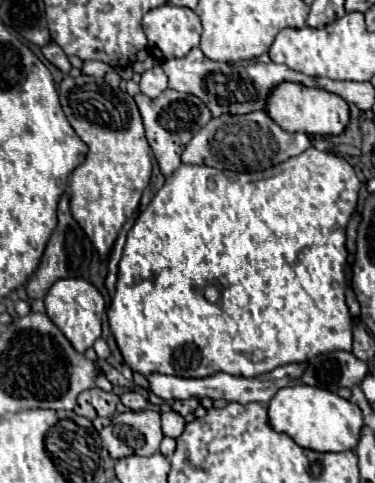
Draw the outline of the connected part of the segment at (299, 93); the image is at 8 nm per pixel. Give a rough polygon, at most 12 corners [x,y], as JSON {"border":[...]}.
{"border":[[281,82],[267,114],[285,132],[341,134],[349,106],[323,88]]}

